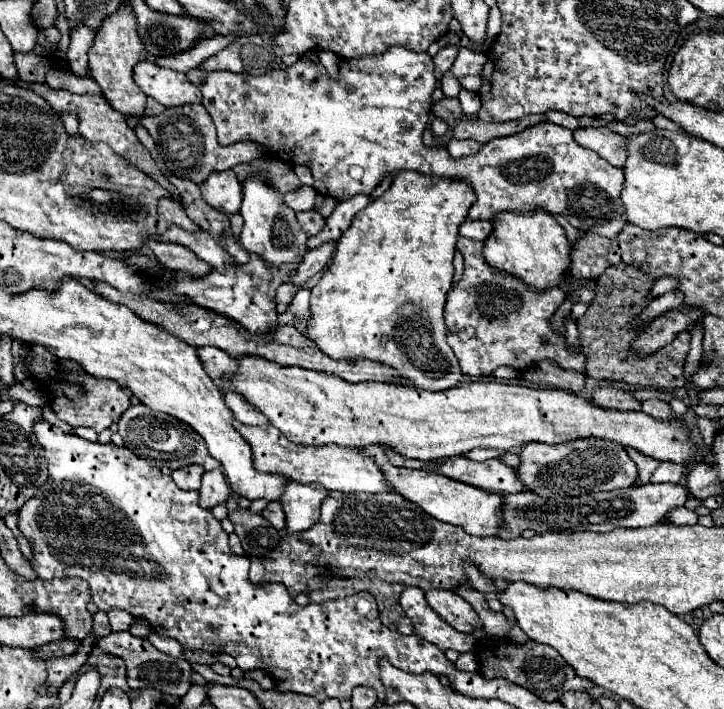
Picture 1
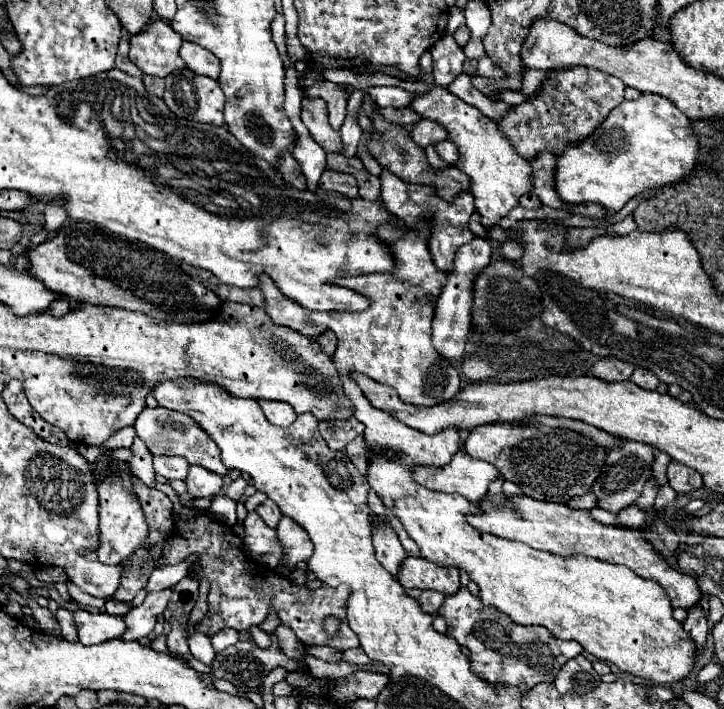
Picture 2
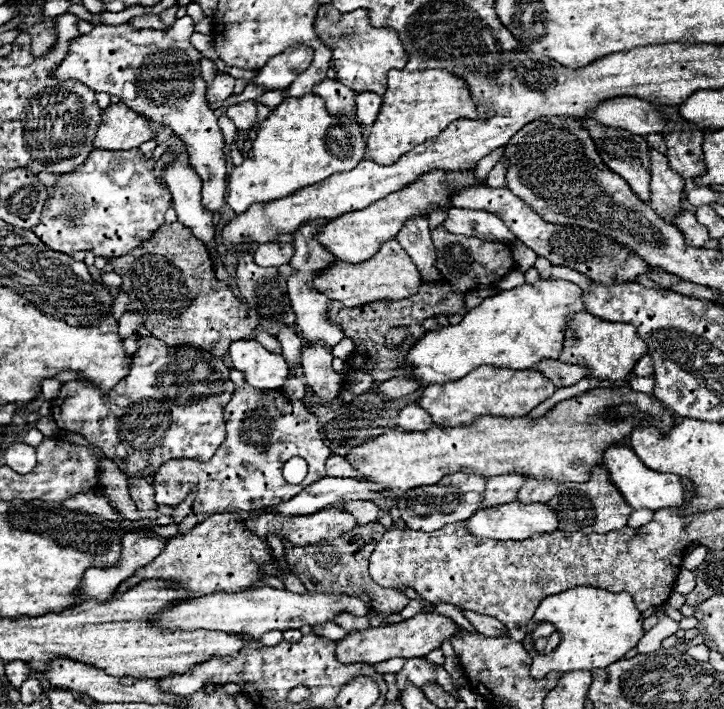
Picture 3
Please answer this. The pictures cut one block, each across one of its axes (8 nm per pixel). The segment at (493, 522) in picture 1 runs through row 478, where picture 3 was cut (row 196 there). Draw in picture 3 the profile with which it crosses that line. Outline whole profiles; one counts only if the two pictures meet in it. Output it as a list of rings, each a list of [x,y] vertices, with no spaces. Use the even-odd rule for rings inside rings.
[[[468,170],[468,172],[430,172],[426,176],[420,176],[414,184],[402,188],[400,192],[394,192],[374,204],[370,204],[364,210],[356,210],[356,212],[348,212],[342,214],[340,218],[330,220],[330,224],[318,234],[320,244],[324,244],[338,260],[346,262],[346,264],[356,264],[356,262],[364,262],[370,260],[380,246],[386,240],[396,238],[396,234],[400,232],[400,228],[404,228],[406,220],[410,220],[412,216],[428,216],[434,208],[452,208],[452,200],[448,200],[448,196],[452,196],[450,188],[466,188],[472,184],[486,184],[484,180],[480,180],[476,176],[476,170]]]

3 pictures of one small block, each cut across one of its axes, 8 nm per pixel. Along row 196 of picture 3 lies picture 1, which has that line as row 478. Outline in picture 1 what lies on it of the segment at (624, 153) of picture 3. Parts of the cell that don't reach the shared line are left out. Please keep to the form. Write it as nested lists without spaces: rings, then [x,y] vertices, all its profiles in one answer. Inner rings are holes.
[[[626,448],[626,452],[628,452],[628,456],[630,456],[630,458],[636,462],[636,466],[638,466],[638,472],[640,472],[638,484],[648,484],[652,472],[658,468],[660,462],[658,462],[658,460],[652,460],[650,456],[644,456],[644,454],[636,452],[634,448]]]

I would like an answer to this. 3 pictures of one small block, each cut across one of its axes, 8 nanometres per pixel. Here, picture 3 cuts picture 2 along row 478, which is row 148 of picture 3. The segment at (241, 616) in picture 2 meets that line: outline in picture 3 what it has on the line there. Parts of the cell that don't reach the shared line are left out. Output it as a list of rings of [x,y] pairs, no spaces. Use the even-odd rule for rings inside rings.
[[[138,148],[132,150],[92,150],[84,164],[80,164],[74,172],[64,174],[56,180],[54,186],[48,188],[48,200],[44,204],[40,224],[32,228],[32,232],[52,250],[74,254],[78,250],[92,252],[94,256],[102,256],[112,260],[116,256],[124,256],[124,252],[132,252],[138,244],[152,240],[154,232],[164,224],[164,212],[172,204],[172,194],[164,182],[164,172],[156,178],[154,174],[156,162],[144,160],[144,154]]]

